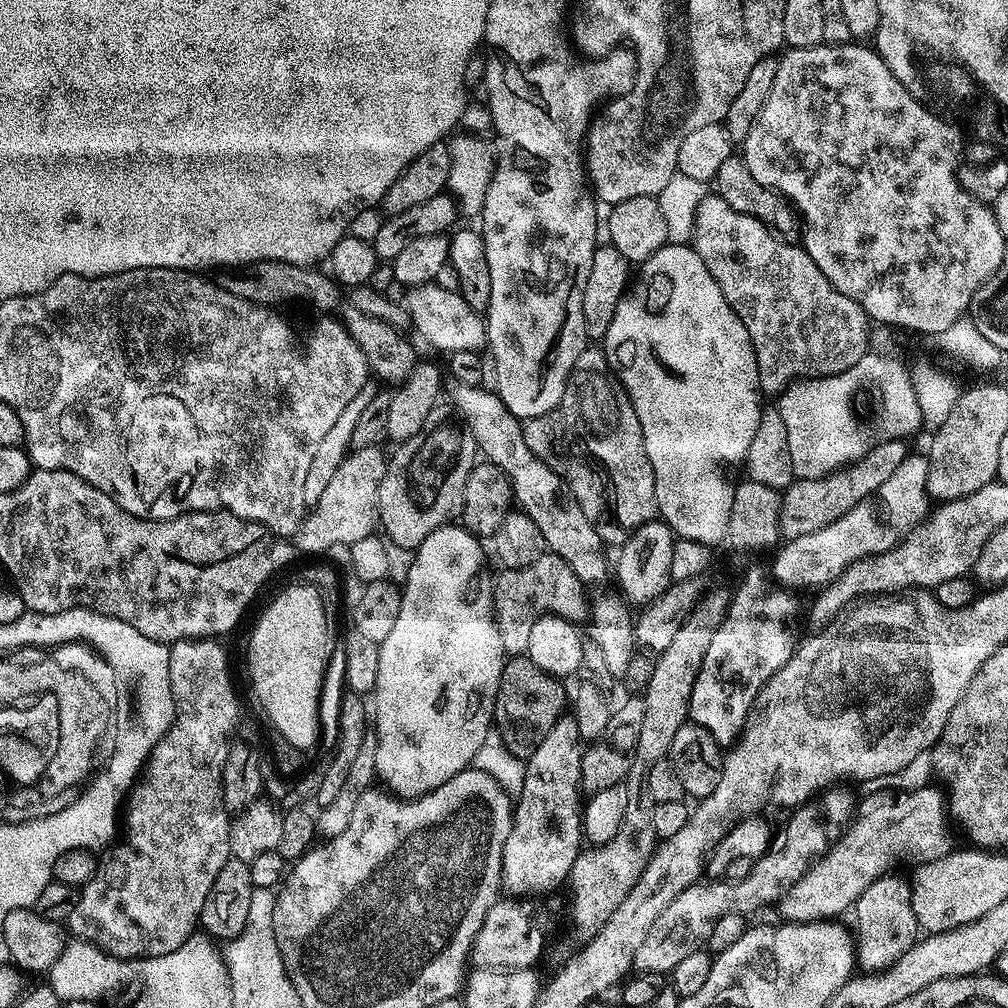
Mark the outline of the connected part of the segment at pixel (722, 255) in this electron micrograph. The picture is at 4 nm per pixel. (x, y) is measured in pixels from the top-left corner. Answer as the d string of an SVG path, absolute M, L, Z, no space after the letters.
M710 194L698 206L694 247L696 253L706 262L706 270L710 270L714 282L718 282L718 290L722 290L726 302L730 302L730 306L736 311L738 318L742 322L742 326L746 326L746 334L750 334L750 342L754 346L754 354L758 362L758 378L760 379L761 393L768 394L768 392L773 392L773 394L779 394L789 384L801 378L841 374L842 371L848 370L855 363L858 363L864 354L869 351L868 327L870 327L870 321L862 310L862 306L858 302L854 302L854 298L846 298L846 294L839 292L828 281L826 274L822 274L822 270L818 270L818 266L814 266L814 258L810 258L810 254L805 252L803 247L796 245L795 248L792 242L785 242L783 239L778 238L777 233L769 225L763 224L753 216L747 216L738 210L734 210L721 196Z

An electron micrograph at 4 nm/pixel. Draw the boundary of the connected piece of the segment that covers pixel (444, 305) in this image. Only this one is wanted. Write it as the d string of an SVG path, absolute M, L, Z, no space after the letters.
M435 282L420 284L407 291L406 307L411 327L420 331L420 336L428 344L433 344L443 354L458 350L480 352L487 345L488 330L486 320L477 309L466 303L459 291L442 289Z

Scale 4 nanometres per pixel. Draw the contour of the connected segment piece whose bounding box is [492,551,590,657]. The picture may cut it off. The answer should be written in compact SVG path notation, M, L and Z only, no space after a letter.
M545 551L538 562L530 562L525 568L509 568L497 575L492 589L492 606L498 626L498 634L502 634L502 646L509 657L522 656L527 653L530 642L530 630L540 616L557 616L580 626L589 619L590 599L586 586L554 553Z

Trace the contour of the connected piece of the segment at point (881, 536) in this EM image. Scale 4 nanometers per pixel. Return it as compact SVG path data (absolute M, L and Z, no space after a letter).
M910 454L904 459L902 466L898 466L898 470L894 470L894 474L886 478L882 494L869 496L862 503L856 504L848 513L830 522L830 526L822 526L822 530L814 530L814 534L802 534L785 539L775 549L776 561L770 564L771 575L789 590L797 590L796 588L819 590L826 584L833 584L852 564L871 556L881 556L898 547L920 524L928 520L930 516L928 504L930 505L927 459L923 455Z

